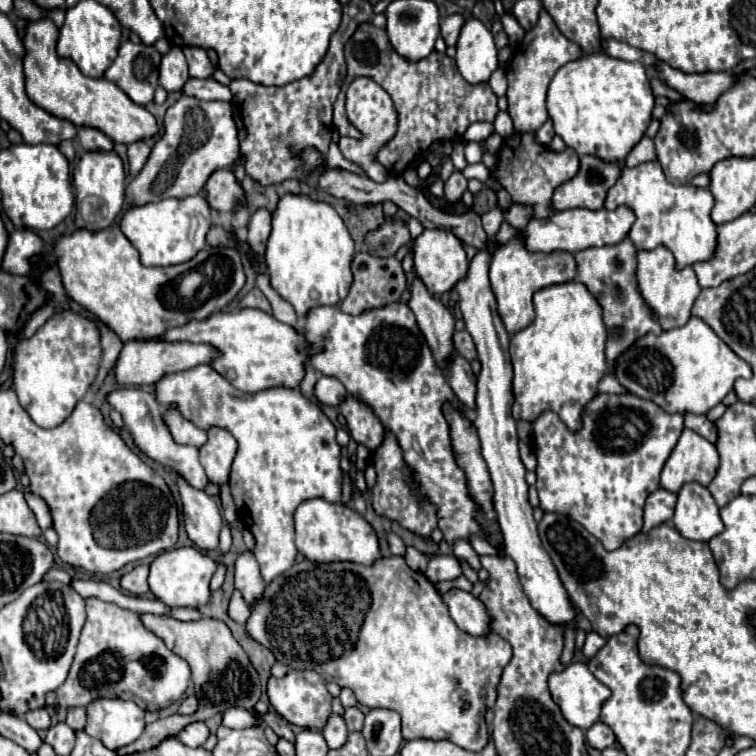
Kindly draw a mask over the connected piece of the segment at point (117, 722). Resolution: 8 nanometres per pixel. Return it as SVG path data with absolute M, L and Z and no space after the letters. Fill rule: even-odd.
M97 698L87 704L85 732L99 738L109 750L135 742L145 728L145 712L131 700Z

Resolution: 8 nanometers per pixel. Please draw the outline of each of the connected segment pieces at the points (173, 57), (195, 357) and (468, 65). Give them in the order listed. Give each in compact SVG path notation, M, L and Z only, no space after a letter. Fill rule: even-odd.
M171 46L167 54L163 54L159 66L159 82L167 92L177 92L189 80L187 60L183 58L183 50L179 46Z
M141 338L141 340L129 340L123 344L123 350L119 354L115 374L117 382L121 386L141 386L141 384L155 384L165 374L181 372L195 368L199 364L211 364L215 360L215 346L207 344L193 344L193 342L167 342L167 340L155 340L155 338Z
M469 18L457 40L457 68L471 84L481 84L497 70L497 48L491 30L477 18Z

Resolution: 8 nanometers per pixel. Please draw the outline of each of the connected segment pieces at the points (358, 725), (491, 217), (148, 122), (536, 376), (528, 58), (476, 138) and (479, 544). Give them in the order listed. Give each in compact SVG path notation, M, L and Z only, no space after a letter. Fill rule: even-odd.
M357 706L347 708L343 716L345 716L347 728L349 728L351 732L355 732L355 730L361 730L361 728L363 728L363 712L361 712Z
M495 206L495 210L489 210L487 214L483 214L481 220L483 220L485 232L487 232L489 236L493 236L493 234L499 230L501 222L503 222L503 214L501 214L501 210Z
M49 18L27 24L27 34L23 40L23 64L27 76L27 94L37 106L41 106L57 118L73 122L75 126L97 128L119 144L131 144L159 134L157 120L145 106L131 102L131 98L127 98L127 94L123 94L123 90L119 90L113 82L107 82L105 78L85 78L71 60L59 58L55 52L57 36L59 30Z
M565 282L547 286L533 294L535 320L511 336L513 364L513 418L535 422L539 414L551 410L561 422L577 432L583 426L581 412L587 402L597 396L597 386L607 374L605 344L607 330L601 308L581 282Z
M541 10L539 22L533 26L533 30L529 30L525 34L525 38L519 44L521 46L515 48L513 60L507 68L509 116L513 118L517 132L535 132L549 118L547 108L545 108L545 96L547 96L547 86L551 82L551 76L555 74L555 70L559 70L563 64L579 58L583 52L575 42L567 40L559 32L553 18L545 10Z
M475 122L467 128L467 132L463 134L463 140L467 142L483 142L493 134L493 124L491 122Z
M471 536L469 542L475 548L475 552L481 554L481 556L493 556L493 554L499 554L499 550L503 550L501 544L499 546L491 546L485 538L477 538L477 536Z

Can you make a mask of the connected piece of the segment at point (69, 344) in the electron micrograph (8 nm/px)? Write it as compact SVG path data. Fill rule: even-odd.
M61 312L51 316L31 338L15 338L11 342L13 348L13 390L25 408L25 412L31 416L31 420L41 428L55 428L59 426L75 408L75 404L85 396L87 388L95 382L99 360L101 360L101 346L99 346L99 332L95 324L77 312Z

